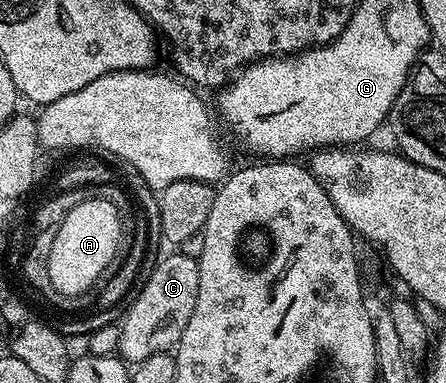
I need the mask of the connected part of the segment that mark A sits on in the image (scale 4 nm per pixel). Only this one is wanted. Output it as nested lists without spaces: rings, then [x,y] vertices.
[[[86,199],[62,219],[52,234],[48,260],[48,274],[54,291],[63,297],[83,298],[83,293],[104,272],[107,274],[113,268],[112,260],[120,249],[120,236],[124,233],[120,219],[122,213],[118,207],[104,199]]]

